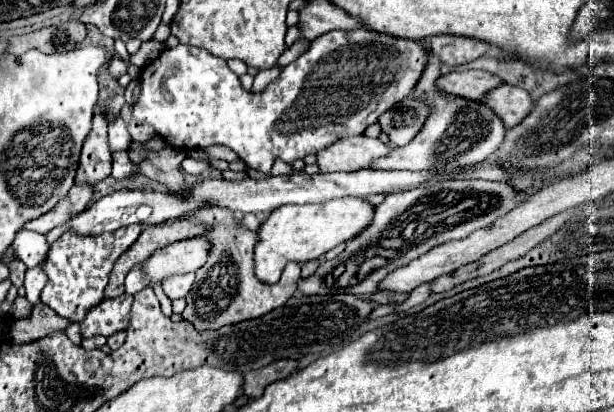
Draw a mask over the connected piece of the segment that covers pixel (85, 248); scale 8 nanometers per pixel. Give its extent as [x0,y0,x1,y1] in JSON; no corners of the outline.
[41,225,141,321]

